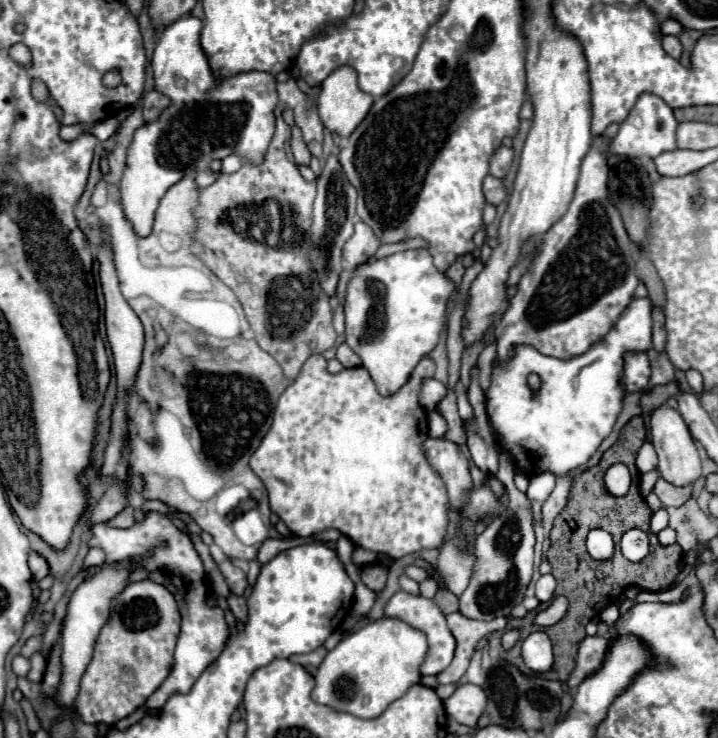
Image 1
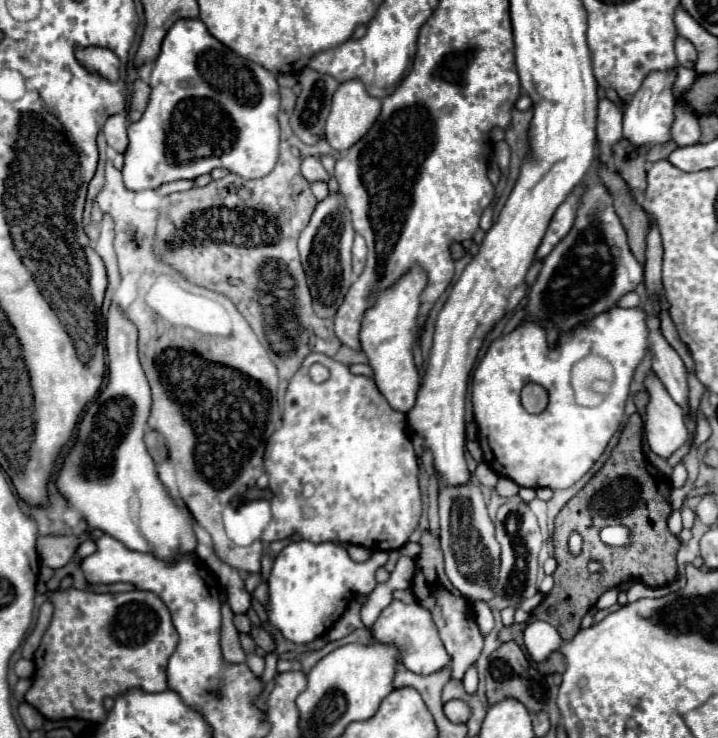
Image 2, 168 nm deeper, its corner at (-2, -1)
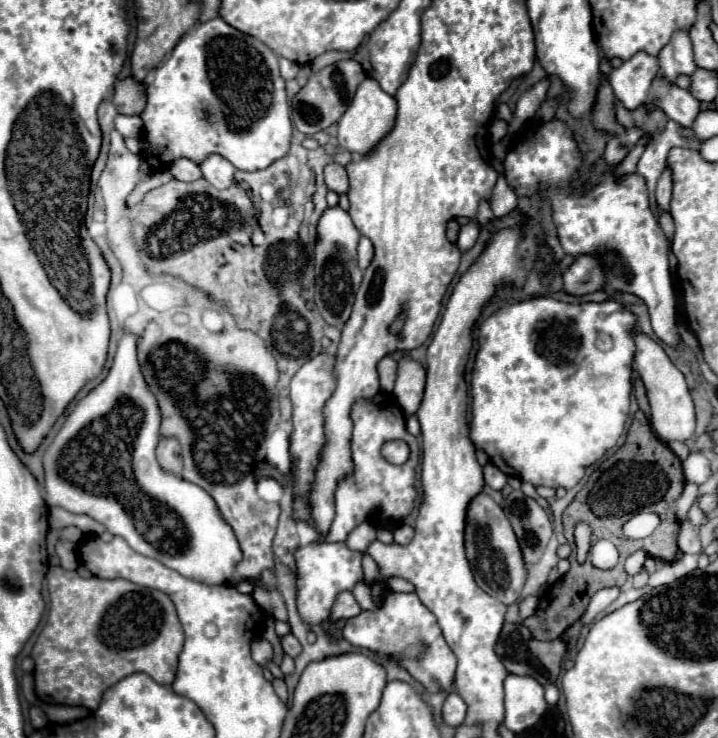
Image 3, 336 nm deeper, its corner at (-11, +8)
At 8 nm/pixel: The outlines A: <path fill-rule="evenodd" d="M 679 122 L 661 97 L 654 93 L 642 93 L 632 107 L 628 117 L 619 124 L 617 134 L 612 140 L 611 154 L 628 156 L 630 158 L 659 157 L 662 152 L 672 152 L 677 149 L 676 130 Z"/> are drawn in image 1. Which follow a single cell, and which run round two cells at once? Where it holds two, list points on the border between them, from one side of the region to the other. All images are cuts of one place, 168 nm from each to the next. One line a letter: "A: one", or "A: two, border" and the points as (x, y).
A: one

